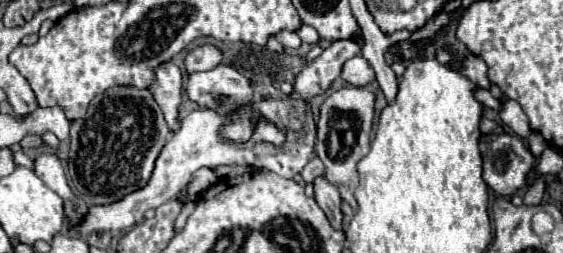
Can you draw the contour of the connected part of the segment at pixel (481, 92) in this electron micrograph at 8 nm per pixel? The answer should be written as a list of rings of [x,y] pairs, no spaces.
[[[479,87],[475,93],[475,96],[479,102],[481,102],[483,105],[494,109],[496,111],[499,111],[501,109],[500,102],[495,99],[489,90]]]

